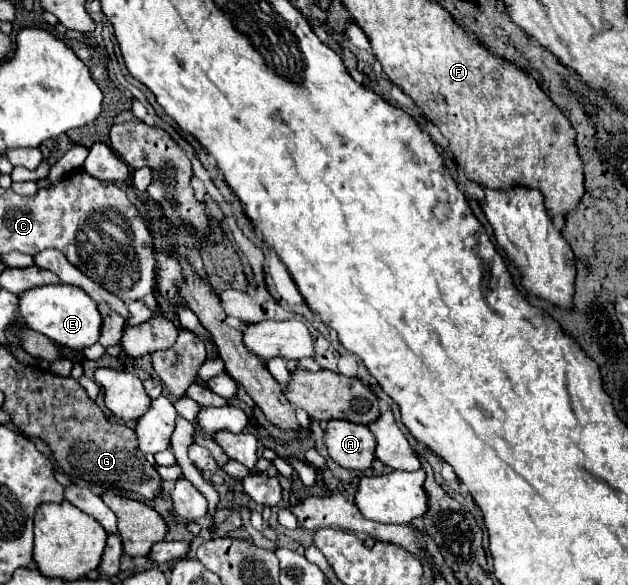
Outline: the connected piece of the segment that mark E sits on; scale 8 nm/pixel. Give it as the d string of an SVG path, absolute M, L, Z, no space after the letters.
M48 284L22 292L20 300L20 316L28 322L28 328L46 334L60 346L68 346L72 350L84 350L98 342L100 336L100 312L96 302L78 286L70 284Z

